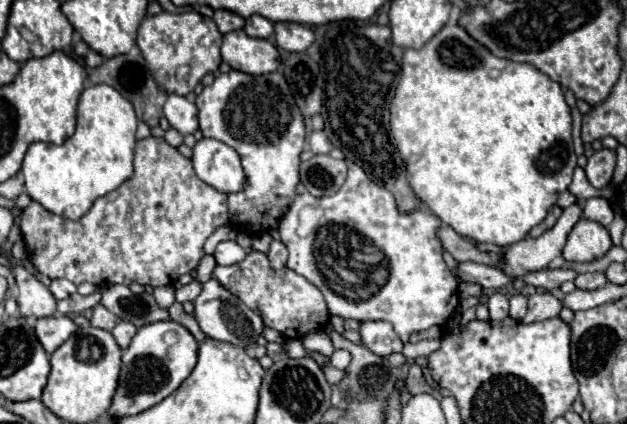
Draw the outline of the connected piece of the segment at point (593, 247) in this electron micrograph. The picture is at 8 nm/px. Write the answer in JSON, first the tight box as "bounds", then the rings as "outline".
{"bounds":[562,218,610,264],"outline":[[[580,218],[568,234],[568,240],[562,248],[562,258],[568,262],[584,264],[604,256],[610,250],[610,246],[610,234],[602,224]]]}

